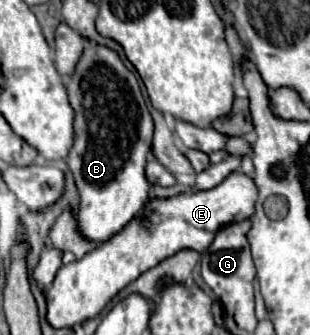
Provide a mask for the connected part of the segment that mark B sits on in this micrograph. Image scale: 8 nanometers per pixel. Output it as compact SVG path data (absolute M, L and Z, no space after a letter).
M89 44L83 52L69 78L67 92L69 104L75 110L75 142L67 164L79 192L79 208L75 212L77 232L85 240L101 244L141 214L149 200L145 156L151 150L153 120L133 72L123 66L113 50L97 44Z

